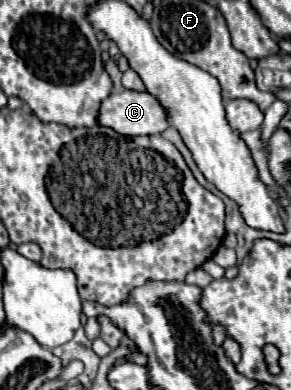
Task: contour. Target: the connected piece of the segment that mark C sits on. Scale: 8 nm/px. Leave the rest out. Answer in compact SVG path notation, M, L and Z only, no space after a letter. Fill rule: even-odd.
M112 92L100 106L100 124L124 136L162 134L168 128L168 112L150 92Z

